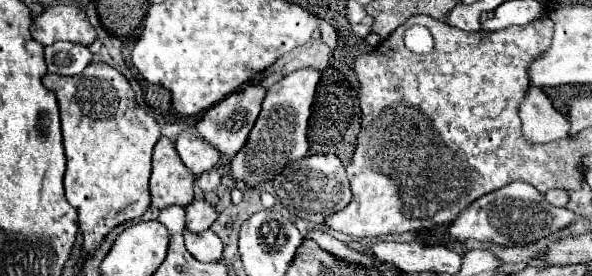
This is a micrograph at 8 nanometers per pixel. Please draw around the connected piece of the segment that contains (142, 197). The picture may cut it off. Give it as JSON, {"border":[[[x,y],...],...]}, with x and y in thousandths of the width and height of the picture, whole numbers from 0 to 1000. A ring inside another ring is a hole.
{"border":[[[154,225],[133,275],[76,268],[73,312],[96,348],[113,572],[110,696],[133,775],[147,935],[194,819],[242,783],[255,746],[255,558],[272,471],[262,428],[231,384],[218,290],[184,232]]]}

